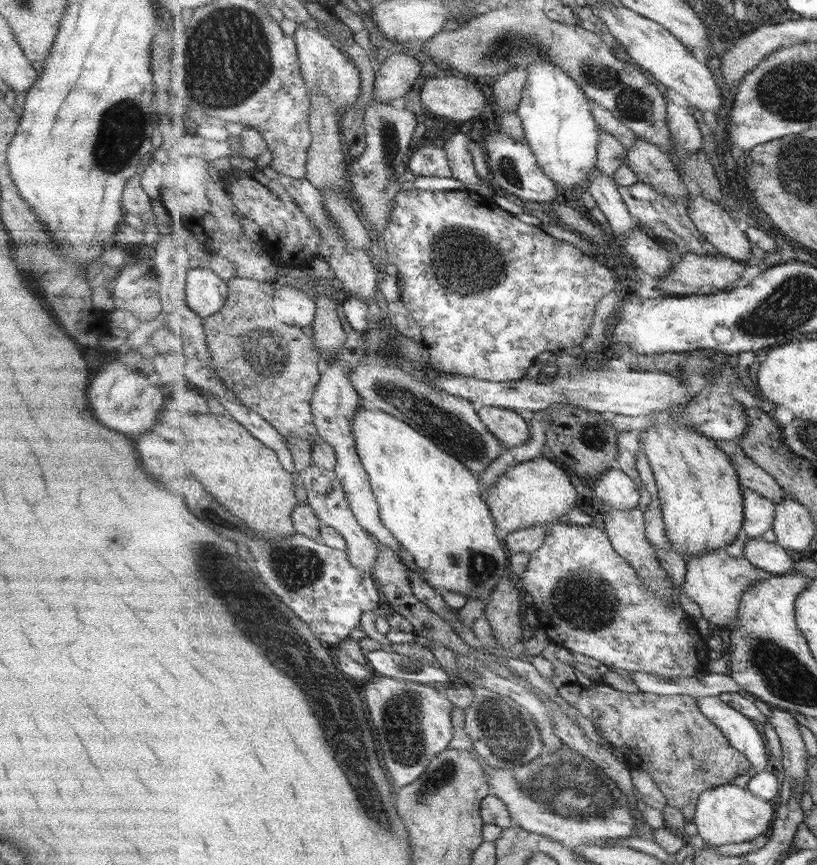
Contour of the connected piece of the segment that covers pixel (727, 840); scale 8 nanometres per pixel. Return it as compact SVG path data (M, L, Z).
M729 783L702 792L696 808L694 824L703 840L709 846L717 847L755 839L764 840L770 834L775 818L776 811L771 801L758 797L747 787L740 788L734 783Z

